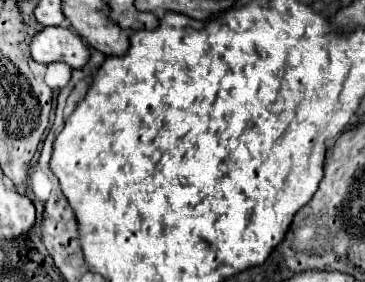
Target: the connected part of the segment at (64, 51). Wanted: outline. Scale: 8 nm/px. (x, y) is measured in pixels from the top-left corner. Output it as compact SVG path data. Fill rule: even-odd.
M48 26L38 32L30 44L36 62L66 62L72 68L82 68L90 60L90 48L82 38L62 26Z

